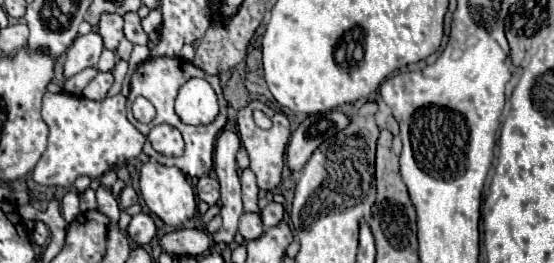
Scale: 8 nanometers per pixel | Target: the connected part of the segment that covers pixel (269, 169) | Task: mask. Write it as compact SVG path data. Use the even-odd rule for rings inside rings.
M252 101L252 103L246 105L246 109L238 111L238 135L240 135L240 141L242 141L244 149L248 151L250 169L254 171L256 177L280 177L282 175L284 151L286 151L286 145L288 145L288 139L290 139L290 123L288 123L284 113L276 113L274 109L268 109L264 103ZM254 109L260 109L262 113L266 113L272 119L270 129L256 127L256 123L252 121L252 111Z

